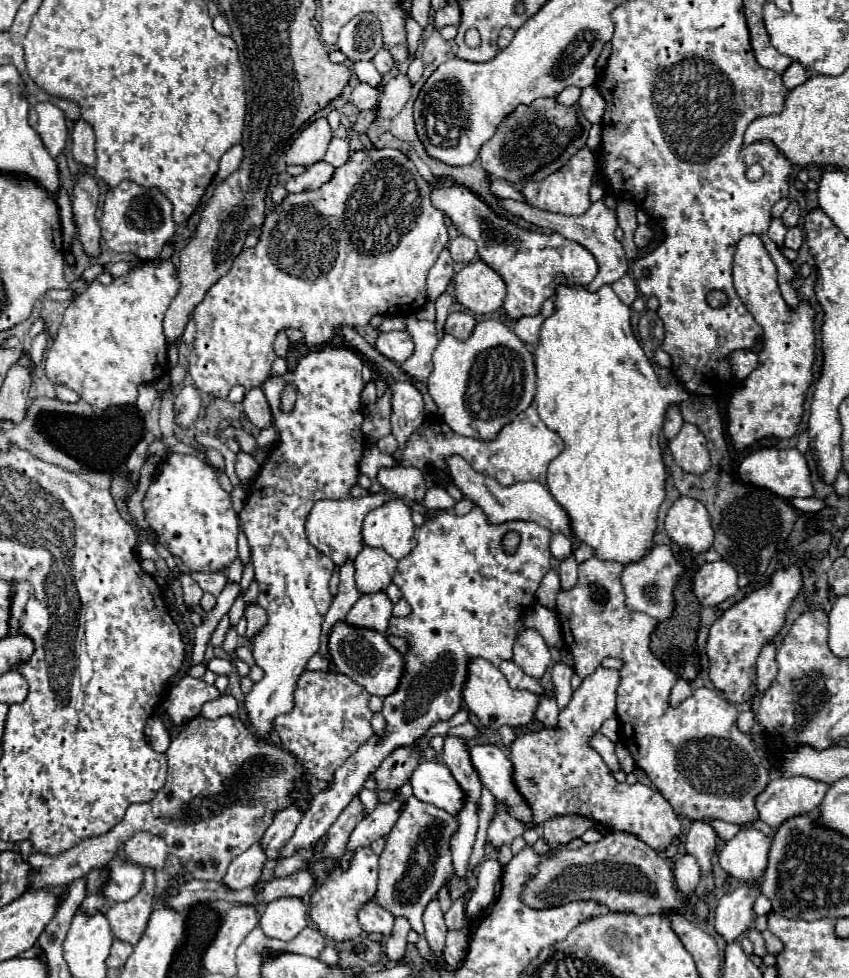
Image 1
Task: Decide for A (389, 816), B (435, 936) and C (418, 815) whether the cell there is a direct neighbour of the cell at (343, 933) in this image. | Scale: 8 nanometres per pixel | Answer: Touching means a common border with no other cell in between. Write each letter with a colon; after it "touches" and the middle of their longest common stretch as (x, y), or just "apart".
A: touches (351, 858)
B: apart
C: touches (378, 877)

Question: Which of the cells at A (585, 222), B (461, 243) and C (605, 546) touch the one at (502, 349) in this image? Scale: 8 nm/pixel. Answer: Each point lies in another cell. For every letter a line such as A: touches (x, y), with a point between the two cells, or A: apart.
A: apart
B: apart
C: touches (535, 378)

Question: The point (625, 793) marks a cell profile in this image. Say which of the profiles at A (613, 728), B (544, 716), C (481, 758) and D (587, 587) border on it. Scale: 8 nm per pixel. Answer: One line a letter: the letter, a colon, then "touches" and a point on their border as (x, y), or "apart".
A: touches (605, 720)
B: touches (557, 722)
C: touches (518, 789)
D: touches (665, 799)

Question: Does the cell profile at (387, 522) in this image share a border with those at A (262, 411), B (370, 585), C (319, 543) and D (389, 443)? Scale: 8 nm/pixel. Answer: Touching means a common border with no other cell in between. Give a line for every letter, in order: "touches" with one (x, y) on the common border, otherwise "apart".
A: apart
B: touches (382, 549)
C: touches (366, 515)
D: apart

